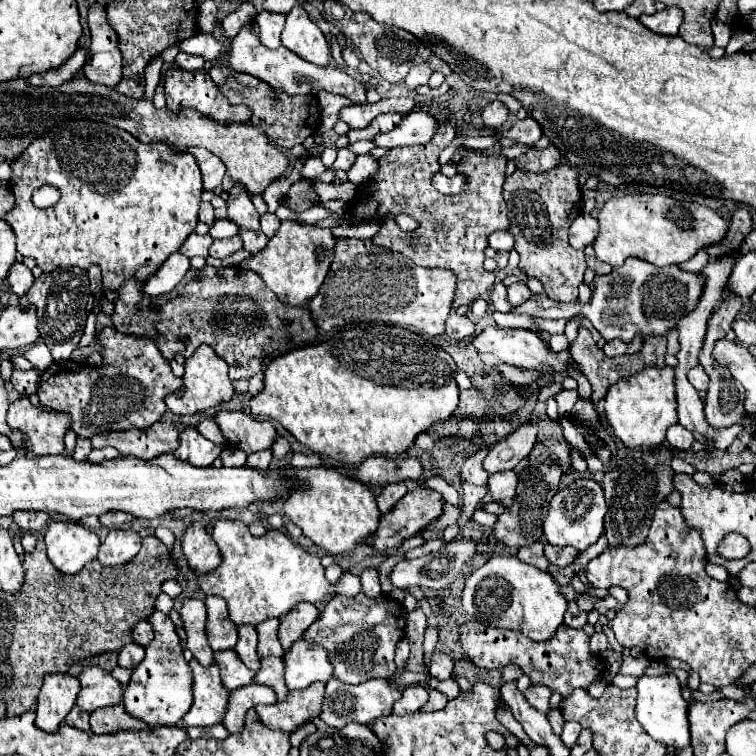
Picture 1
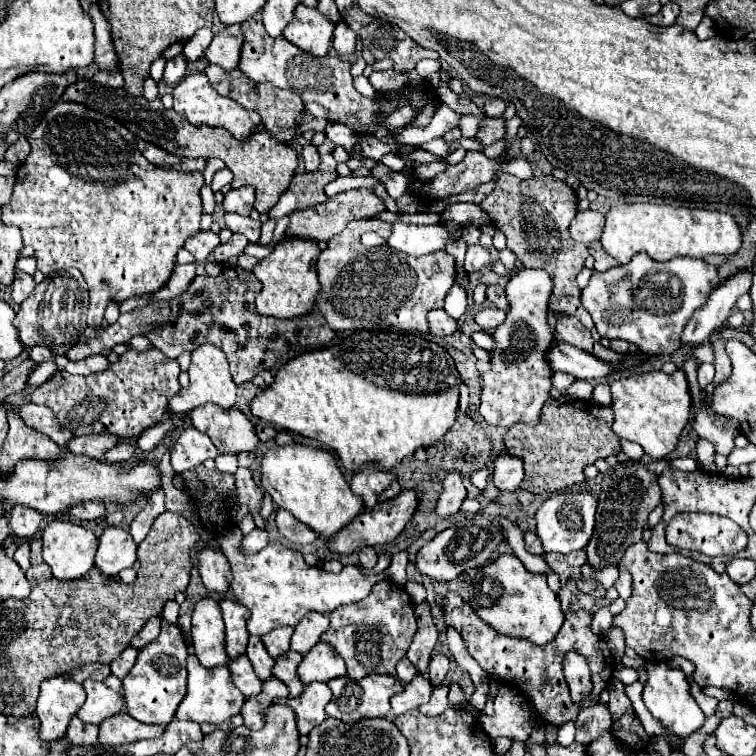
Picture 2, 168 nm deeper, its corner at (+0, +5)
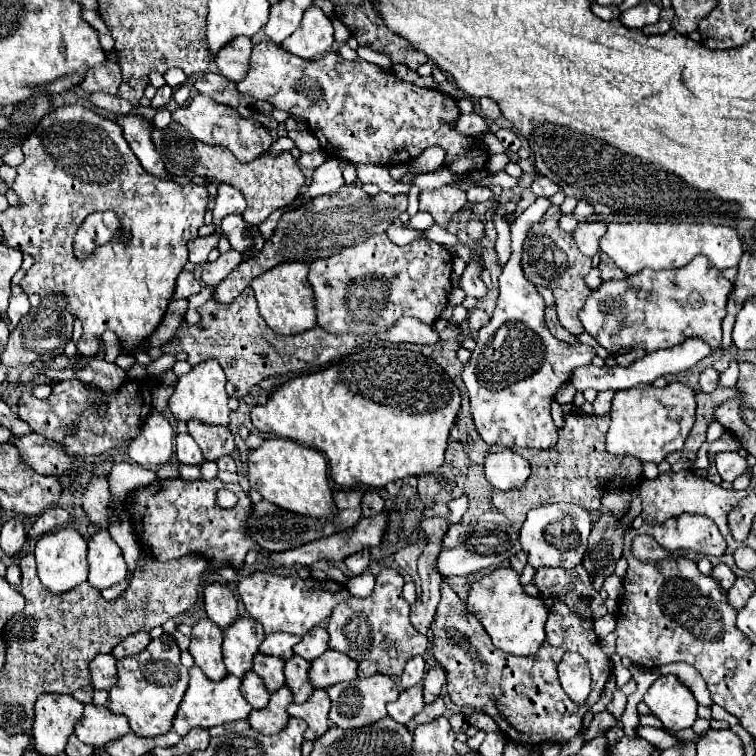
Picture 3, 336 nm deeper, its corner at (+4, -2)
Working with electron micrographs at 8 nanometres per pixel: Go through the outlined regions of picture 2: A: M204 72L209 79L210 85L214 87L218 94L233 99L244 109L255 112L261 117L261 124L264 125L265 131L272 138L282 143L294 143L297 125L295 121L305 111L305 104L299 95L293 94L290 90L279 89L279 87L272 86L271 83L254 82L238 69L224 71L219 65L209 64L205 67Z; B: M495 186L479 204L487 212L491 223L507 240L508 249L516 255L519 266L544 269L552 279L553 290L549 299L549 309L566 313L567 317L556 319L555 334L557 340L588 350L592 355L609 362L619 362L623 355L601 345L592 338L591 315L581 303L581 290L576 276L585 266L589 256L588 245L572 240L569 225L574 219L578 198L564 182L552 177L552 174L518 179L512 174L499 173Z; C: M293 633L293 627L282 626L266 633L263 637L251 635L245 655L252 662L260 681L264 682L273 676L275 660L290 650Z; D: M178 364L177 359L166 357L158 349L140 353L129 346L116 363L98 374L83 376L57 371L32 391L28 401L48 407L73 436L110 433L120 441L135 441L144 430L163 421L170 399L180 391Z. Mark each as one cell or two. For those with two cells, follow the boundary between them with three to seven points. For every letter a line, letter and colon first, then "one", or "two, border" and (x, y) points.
A: one
B: two, border (567, 316), (575, 316), (591, 330)
C: two, border (261, 637), (264, 648), (275, 659)
D: one

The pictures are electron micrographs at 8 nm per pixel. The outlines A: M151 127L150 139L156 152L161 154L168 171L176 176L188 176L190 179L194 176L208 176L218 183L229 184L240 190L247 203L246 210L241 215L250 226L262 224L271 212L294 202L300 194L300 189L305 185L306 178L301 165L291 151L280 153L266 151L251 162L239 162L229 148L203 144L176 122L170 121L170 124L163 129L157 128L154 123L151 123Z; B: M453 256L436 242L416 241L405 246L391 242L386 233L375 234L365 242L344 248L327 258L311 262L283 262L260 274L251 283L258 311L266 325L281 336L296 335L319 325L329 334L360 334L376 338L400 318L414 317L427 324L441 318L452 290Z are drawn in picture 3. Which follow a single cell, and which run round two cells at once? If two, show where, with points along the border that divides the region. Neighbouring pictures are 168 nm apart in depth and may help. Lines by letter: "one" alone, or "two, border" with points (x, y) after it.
A: one
B: two, border (309, 265), (307, 282), (312, 290), (312, 302), (316, 310), (317, 324)

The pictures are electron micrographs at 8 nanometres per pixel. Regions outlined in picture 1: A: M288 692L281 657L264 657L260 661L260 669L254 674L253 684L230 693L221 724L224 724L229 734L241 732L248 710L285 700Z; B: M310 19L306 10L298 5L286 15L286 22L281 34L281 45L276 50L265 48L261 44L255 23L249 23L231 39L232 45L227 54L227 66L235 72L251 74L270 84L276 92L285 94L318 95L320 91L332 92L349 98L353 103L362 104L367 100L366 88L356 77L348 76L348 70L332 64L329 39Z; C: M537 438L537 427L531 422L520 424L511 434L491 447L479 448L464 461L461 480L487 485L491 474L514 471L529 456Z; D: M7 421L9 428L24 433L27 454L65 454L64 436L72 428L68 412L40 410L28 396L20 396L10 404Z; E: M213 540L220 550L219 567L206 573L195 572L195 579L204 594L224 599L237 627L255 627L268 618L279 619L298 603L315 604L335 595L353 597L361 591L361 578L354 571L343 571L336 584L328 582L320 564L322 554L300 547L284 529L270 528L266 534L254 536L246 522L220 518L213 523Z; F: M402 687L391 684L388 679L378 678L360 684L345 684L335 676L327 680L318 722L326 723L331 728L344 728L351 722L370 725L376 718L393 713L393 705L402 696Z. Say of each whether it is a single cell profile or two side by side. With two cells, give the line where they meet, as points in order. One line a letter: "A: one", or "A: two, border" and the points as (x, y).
A: two, border (253, 683), (267, 685), (275, 694), (277, 700)
B: two, border (281, 45), (316, 65), (325, 66), (331, 64)
C: two, border (491, 447), (487, 451), (482, 463), (483, 467), (490, 474)
D: one
E: one
F: one

